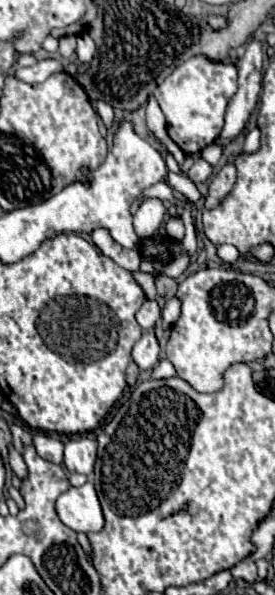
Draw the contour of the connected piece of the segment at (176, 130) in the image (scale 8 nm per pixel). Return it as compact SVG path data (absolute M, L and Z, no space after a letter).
M191 57L179 65L153 93L167 119L169 137L183 153L199 153L211 145L223 129L223 117L229 99L237 91L237 69L227 63L213 63L205 57Z

